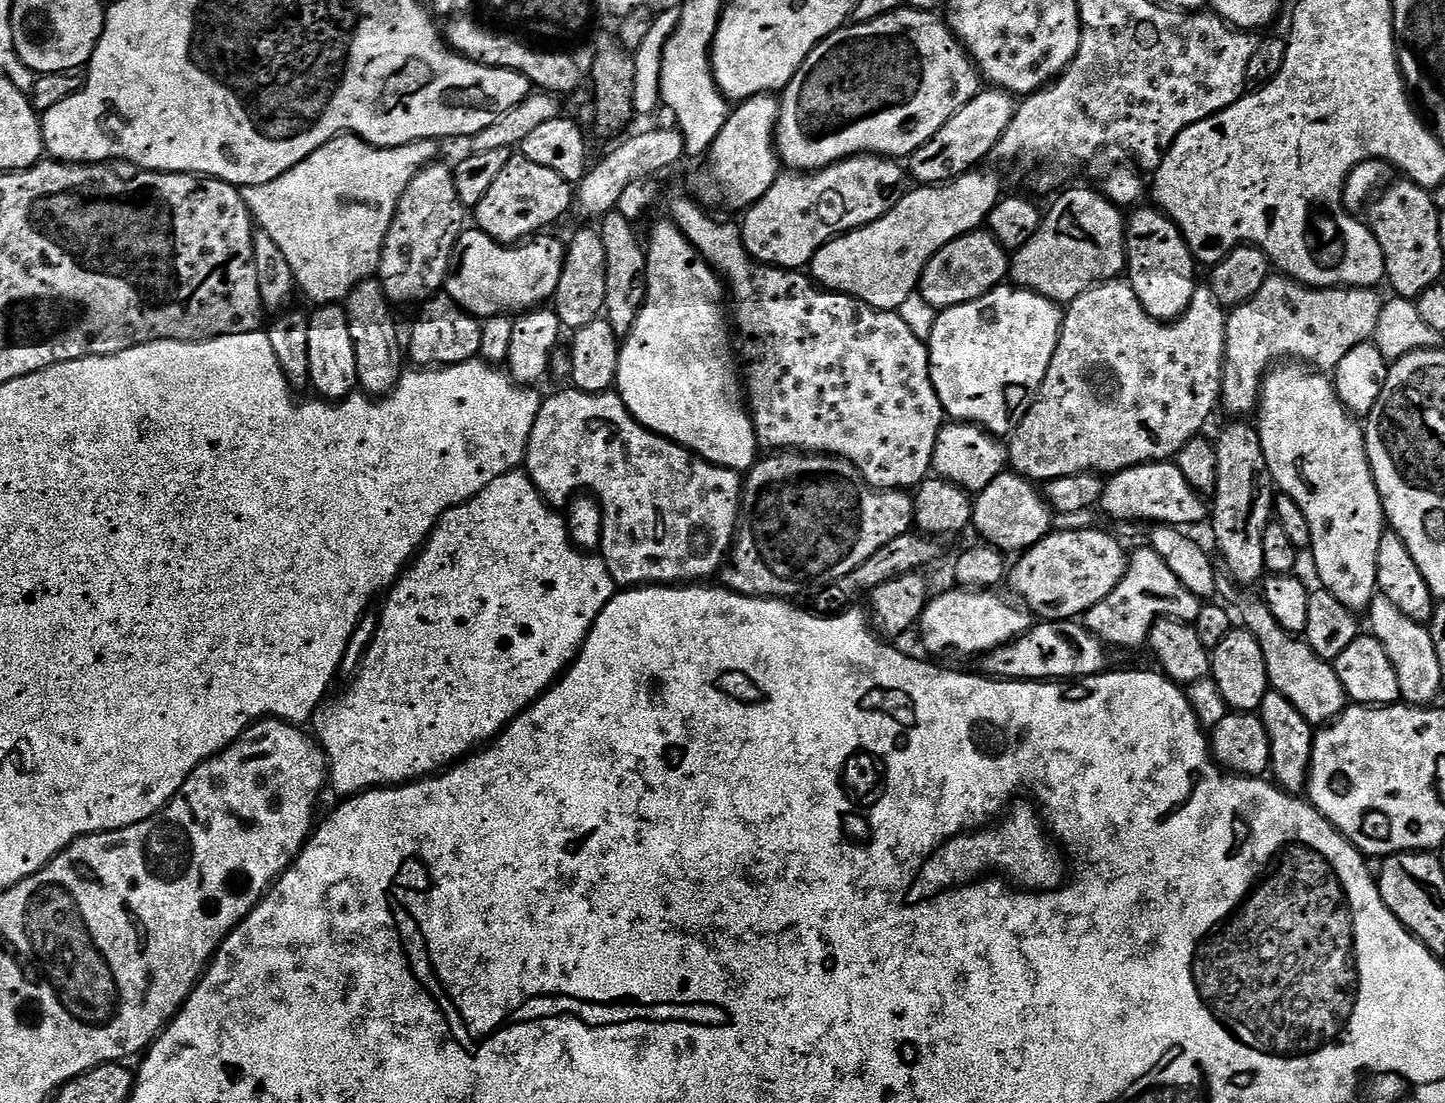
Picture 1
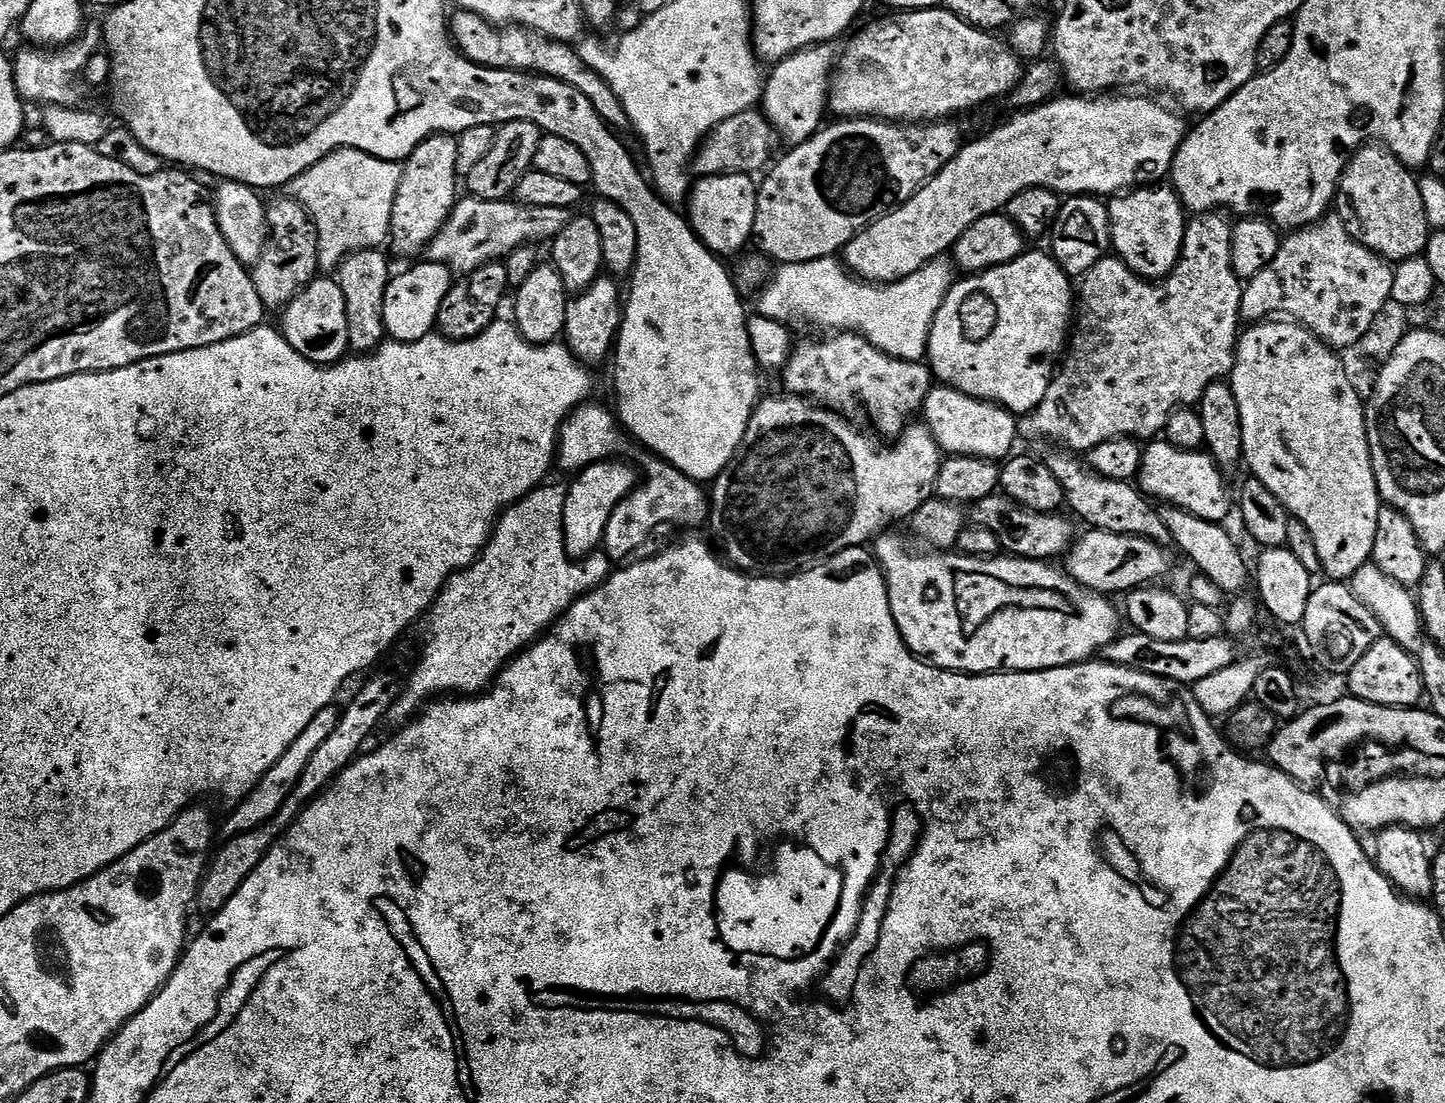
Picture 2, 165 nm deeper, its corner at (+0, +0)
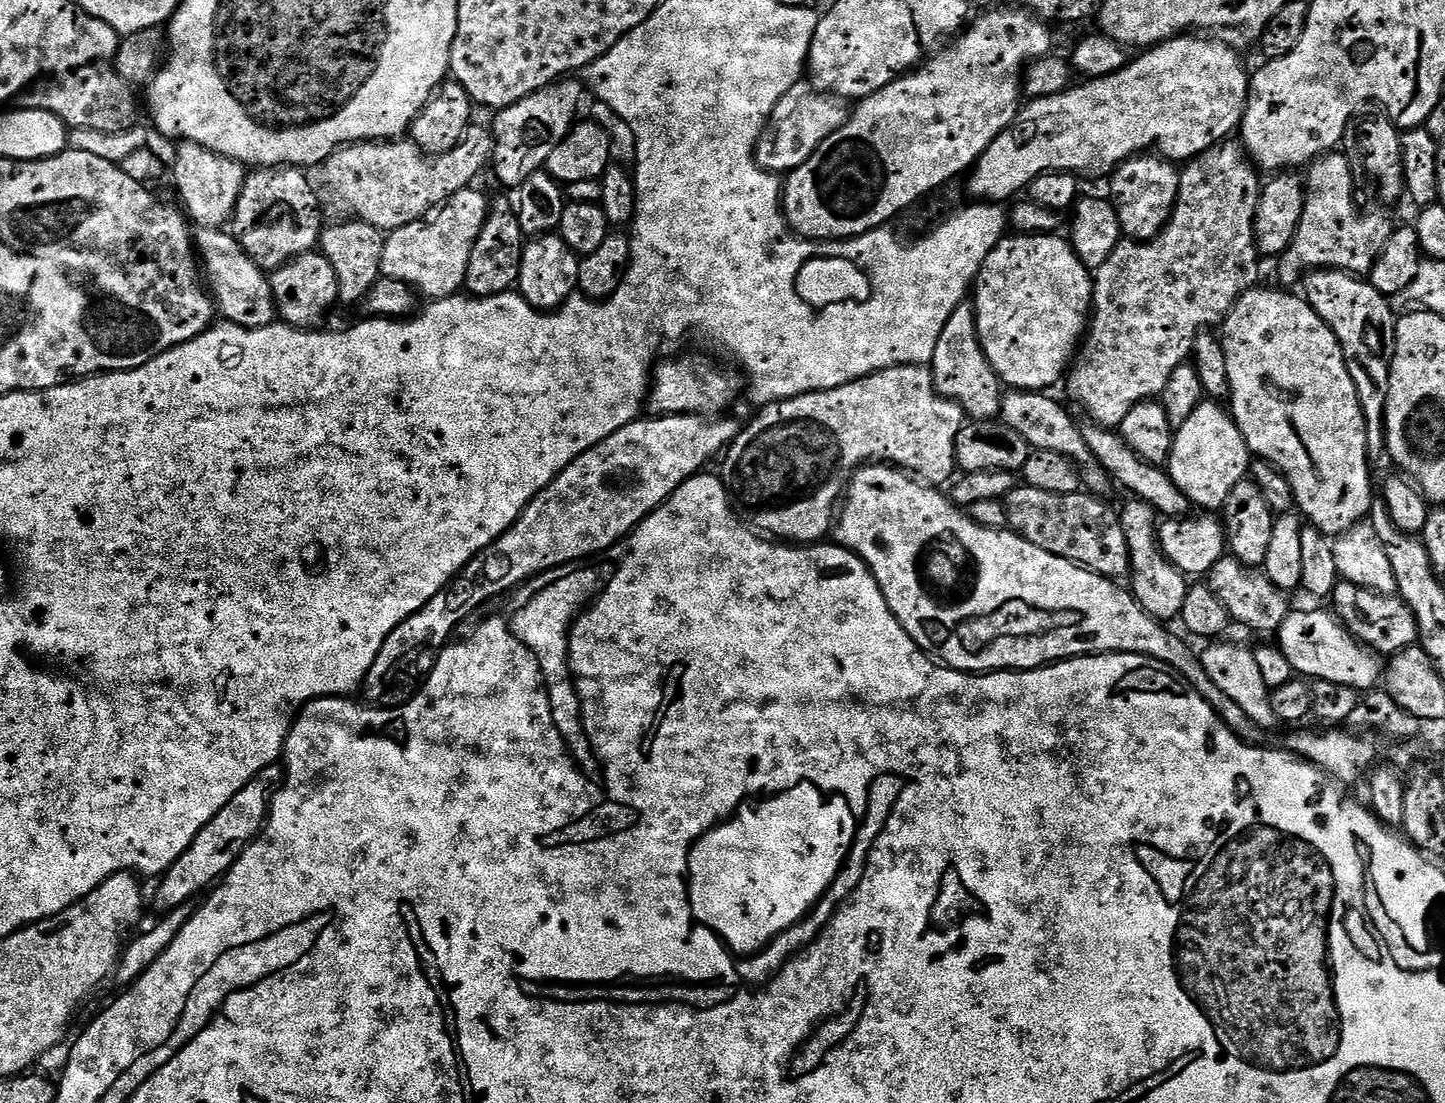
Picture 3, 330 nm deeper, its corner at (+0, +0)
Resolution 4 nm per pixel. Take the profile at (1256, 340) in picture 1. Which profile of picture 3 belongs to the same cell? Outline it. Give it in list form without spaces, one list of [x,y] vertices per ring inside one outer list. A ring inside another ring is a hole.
[[[1343,151],[1325,152],[1324,155],[1307,165],[1307,172],[1306,199],[1302,210],[1302,222],[1298,222],[1298,230],[1294,234],[1290,246],[1278,260],[1278,264],[1280,264],[1280,280],[1284,283],[1281,285],[1299,285],[1305,274],[1322,268],[1338,268],[1353,274],[1371,273],[1374,262],[1382,254],[1388,239],[1392,237],[1394,224],[1391,224],[1380,212],[1368,212],[1363,216],[1356,209],[1356,184],[1352,181],[1354,169]]]

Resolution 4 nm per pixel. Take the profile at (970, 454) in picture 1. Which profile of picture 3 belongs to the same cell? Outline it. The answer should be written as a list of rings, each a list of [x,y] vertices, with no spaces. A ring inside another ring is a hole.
[[[965,300],[957,306],[943,326],[930,367],[936,392],[947,400],[953,400],[969,421],[995,420],[999,417],[1002,385],[977,338],[976,311],[969,301]]]

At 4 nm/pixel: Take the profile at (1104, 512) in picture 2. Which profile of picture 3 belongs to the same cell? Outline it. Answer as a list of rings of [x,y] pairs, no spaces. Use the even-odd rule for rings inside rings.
[[[1013,388],[1005,391],[1000,397],[999,419],[1006,426],[1010,426],[1010,430],[1022,434],[1022,438],[1026,438],[1029,449],[1054,450],[1054,454],[1062,454],[1070,458],[1082,473],[1083,487],[1092,494],[1103,493],[1106,473],[1104,467],[1094,458],[1090,446],[1086,446],[1081,425],[1076,425],[1075,418],[1054,397],[1048,395],[1052,394],[1044,390],[1025,392],[1022,388]]]

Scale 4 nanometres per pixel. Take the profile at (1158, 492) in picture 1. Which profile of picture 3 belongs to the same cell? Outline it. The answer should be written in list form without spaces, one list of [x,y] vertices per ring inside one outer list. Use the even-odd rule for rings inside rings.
[[[1211,398],[1204,399],[1198,406],[1198,410],[1194,410],[1194,414],[1190,414],[1190,418],[1186,418],[1186,422],[1182,422],[1182,426],[1175,429],[1166,471],[1170,479],[1178,486],[1178,490],[1182,490],[1197,509],[1223,509],[1234,486],[1245,480],[1250,472],[1248,443],[1242,438],[1242,430],[1238,430],[1231,411],[1223,403]]]

